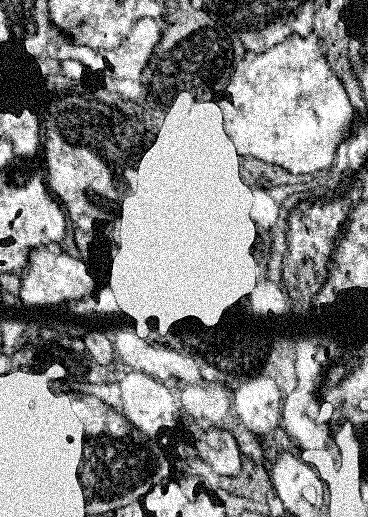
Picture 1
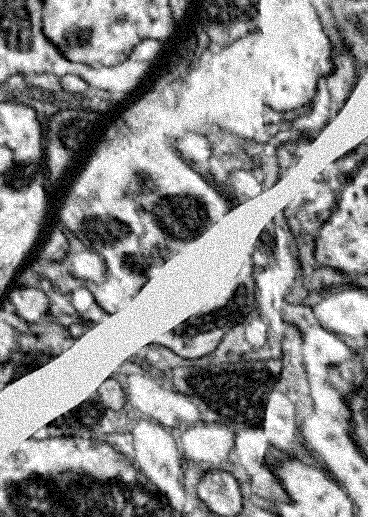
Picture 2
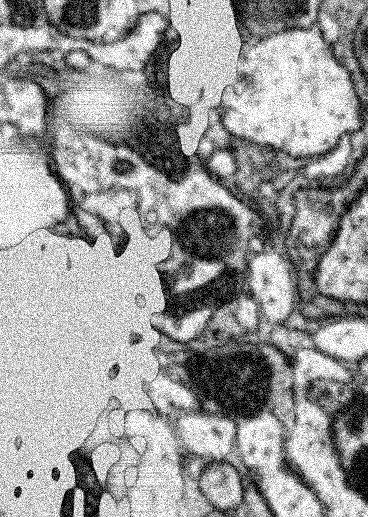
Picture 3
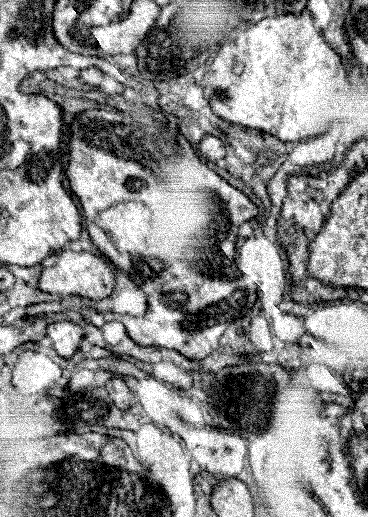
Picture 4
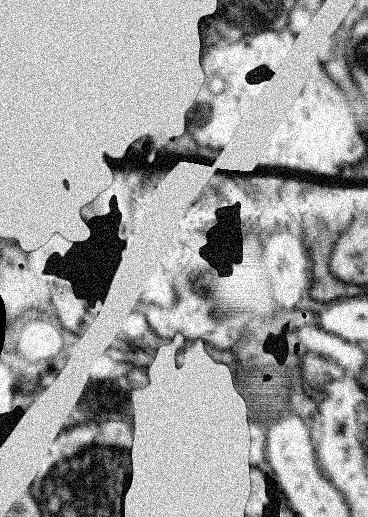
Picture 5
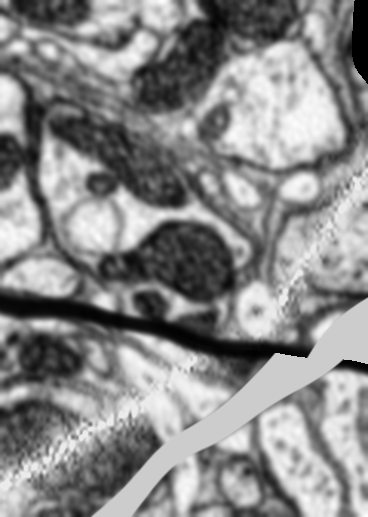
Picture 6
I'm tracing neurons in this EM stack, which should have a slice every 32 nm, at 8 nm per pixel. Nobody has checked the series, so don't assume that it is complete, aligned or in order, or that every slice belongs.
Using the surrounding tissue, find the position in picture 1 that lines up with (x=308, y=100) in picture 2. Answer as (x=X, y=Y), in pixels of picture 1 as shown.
(x=327, y=166)

